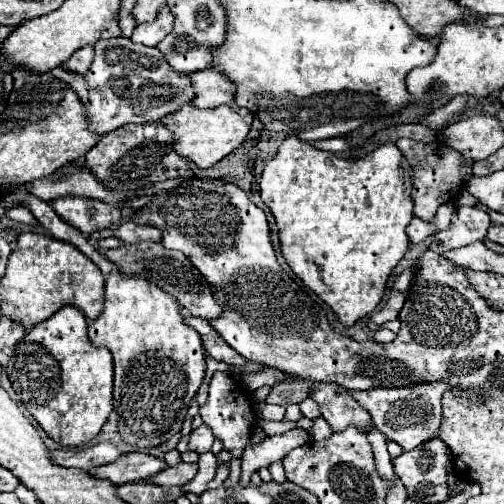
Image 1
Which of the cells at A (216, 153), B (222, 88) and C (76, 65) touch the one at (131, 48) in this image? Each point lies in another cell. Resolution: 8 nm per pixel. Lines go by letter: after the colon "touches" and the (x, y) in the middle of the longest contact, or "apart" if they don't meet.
A: touches (175, 111)
B: touches (191, 87)
C: touches (92, 59)

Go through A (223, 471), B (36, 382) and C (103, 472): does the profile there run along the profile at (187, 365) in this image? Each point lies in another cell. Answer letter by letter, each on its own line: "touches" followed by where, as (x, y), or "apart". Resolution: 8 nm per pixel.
A: apart
B: touches (112, 362)
C: touches (137, 450)

